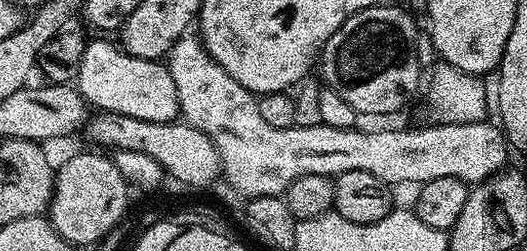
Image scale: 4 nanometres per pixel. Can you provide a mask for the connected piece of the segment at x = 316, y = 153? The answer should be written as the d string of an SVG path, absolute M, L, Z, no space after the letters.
M188 32L173 43L170 54L166 55L165 65L177 84L177 100L182 121L193 128L205 132L219 153L222 177L243 194L244 199L261 196L279 196L291 187L293 180L310 174L338 176L344 172L373 172L383 182L415 182L422 184L429 180L441 180L441 176L453 176L468 184L483 182L489 176L498 174L508 165L509 143L498 125L490 126L490 121L466 122L465 124L426 124L420 130L346 130L329 128L325 125L315 127L273 128L261 117L259 98L251 94L209 52L194 33Z

